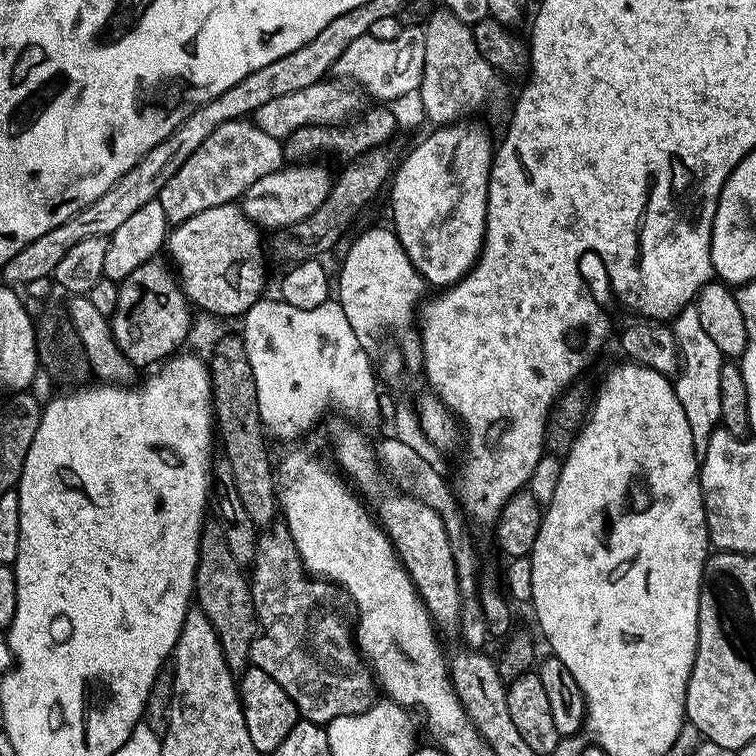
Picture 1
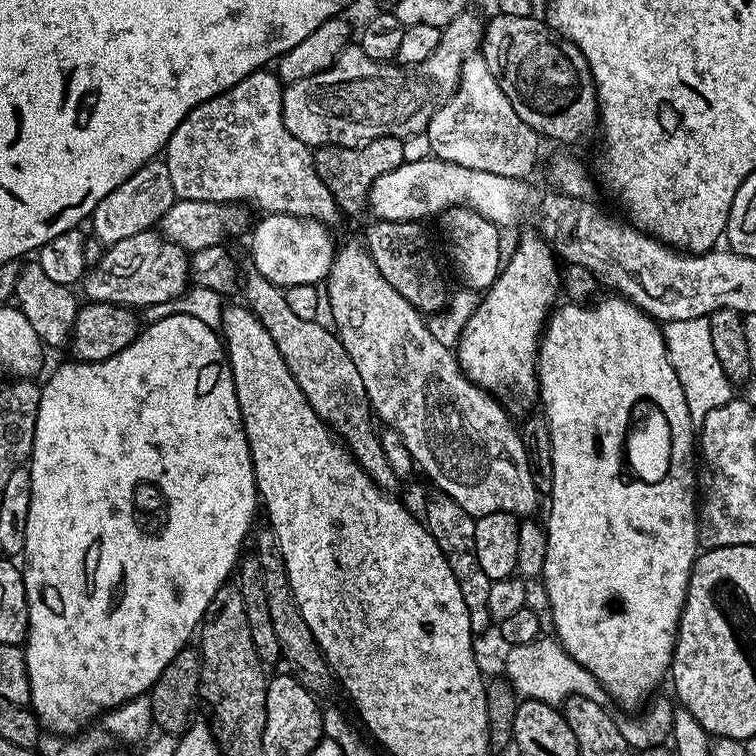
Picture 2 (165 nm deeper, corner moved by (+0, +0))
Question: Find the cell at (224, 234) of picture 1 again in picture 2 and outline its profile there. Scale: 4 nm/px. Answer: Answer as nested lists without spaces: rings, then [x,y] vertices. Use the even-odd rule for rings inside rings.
[[[149,230],[122,238],[122,242],[117,244],[107,245],[101,261],[85,271],[82,289],[91,303],[120,304],[124,308],[143,310],[183,295],[189,284],[189,253]]]

